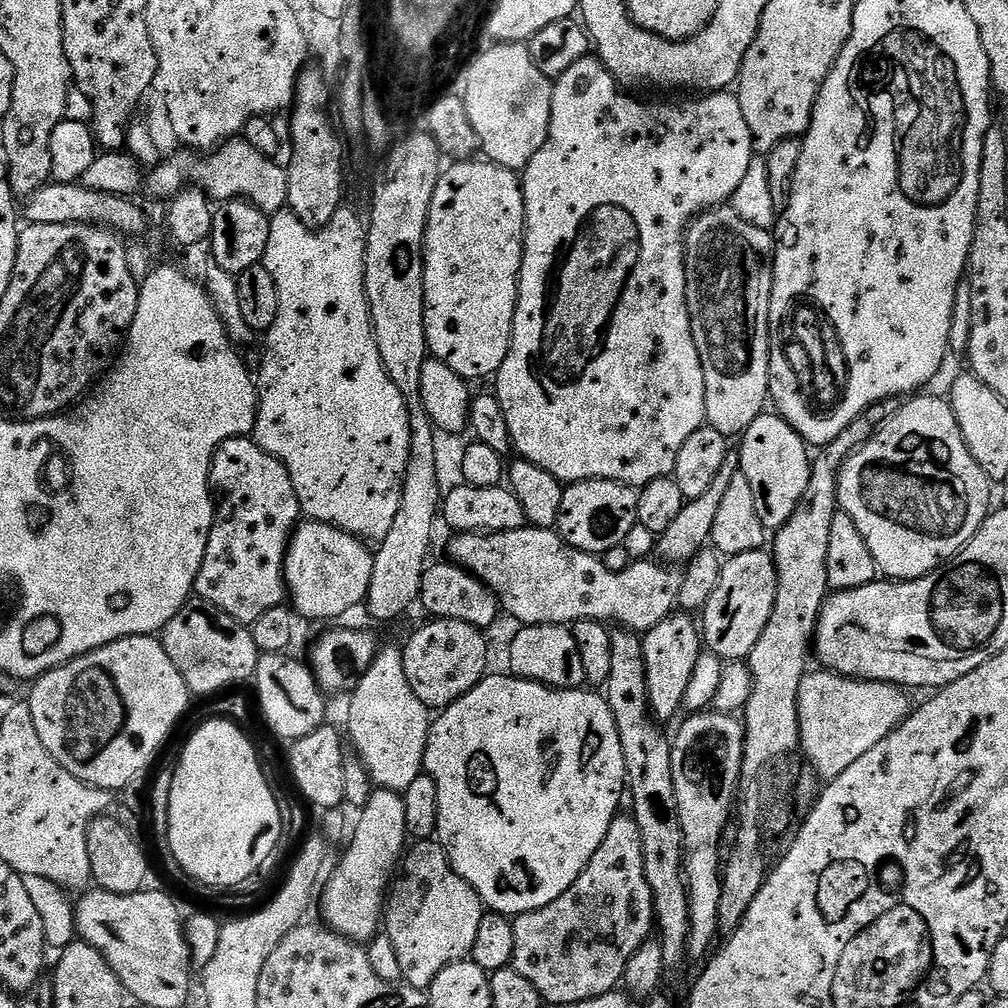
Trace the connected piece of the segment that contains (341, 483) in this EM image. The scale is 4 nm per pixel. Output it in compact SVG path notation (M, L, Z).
M341 206L324 228L311 229L298 220L291 210L277 212L268 221L270 236L266 238L263 266L274 278L274 286L278 290L278 318L274 318L274 326L266 333L268 340L264 344L264 361L258 372L258 399L256 402L256 425L252 428L251 439L266 454L270 454L290 474L290 482L294 482L294 494L298 494L301 513L309 521L318 524L329 524L340 528L350 535L365 542L379 542L397 517L399 503L402 502L403 480L406 478L407 460L410 458L410 418L407 416L406 402L402 394L390 380L382 358L379 357L378 346L372 335L371 310L368 308L366 286L364 285L364 259L367 252L368 230L365 221L354 209Z

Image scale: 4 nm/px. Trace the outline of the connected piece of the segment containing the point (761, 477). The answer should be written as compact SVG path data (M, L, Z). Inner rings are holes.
M762 414L754 418L744 435L739 437L738 444L740 475L750 482L754 506L758 509L762 526L766 530L786 526L786 522L790 522L790 514L794 514L798 502L802 502L802 494L806 494L806 486L810 483L812 460L809 445L781 416L775 414Z

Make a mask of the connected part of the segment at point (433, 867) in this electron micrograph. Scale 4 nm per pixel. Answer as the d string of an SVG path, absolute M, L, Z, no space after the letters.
M413 843L399 865L382 916L386 934L394 942L394 954L398 954L398 963L402 965L403 983L427 990L446 966L469 959L478 922L485 914L484 901L452 869L440 843Z

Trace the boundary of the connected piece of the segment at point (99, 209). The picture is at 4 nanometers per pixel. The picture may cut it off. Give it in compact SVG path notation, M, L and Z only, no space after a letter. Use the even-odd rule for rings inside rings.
M49 182L33 196L27 197L25 204L28 205L25 208L23 205L22 216L23 219L25 216L28 224L38 224L42 228L59 224L91 224L115 230L128 238L136 238L146 227L146 219L141 205L131 204L132 202L123 196L111 196L109 192L95 192L75 184Z

